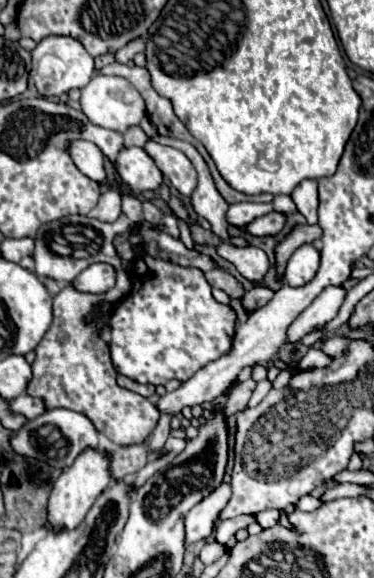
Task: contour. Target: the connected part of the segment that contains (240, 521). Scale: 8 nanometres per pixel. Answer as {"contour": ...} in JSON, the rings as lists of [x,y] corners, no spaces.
{"contour":[[[241,514],[241,516],[235,516],[231,520],[223,520],[217,524],[215,528],[215,538],[219,544],[225,544],[229,538],[235,536],[237,530],[241,528],[247,528],[251,522],[255,522],[255,514]]]}

